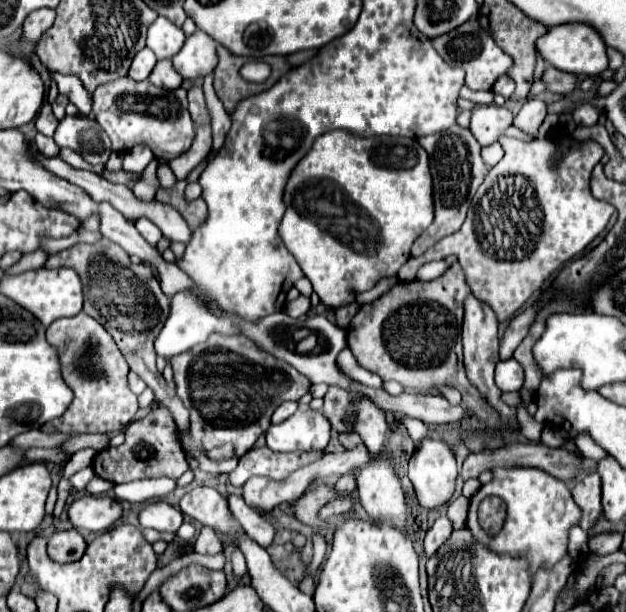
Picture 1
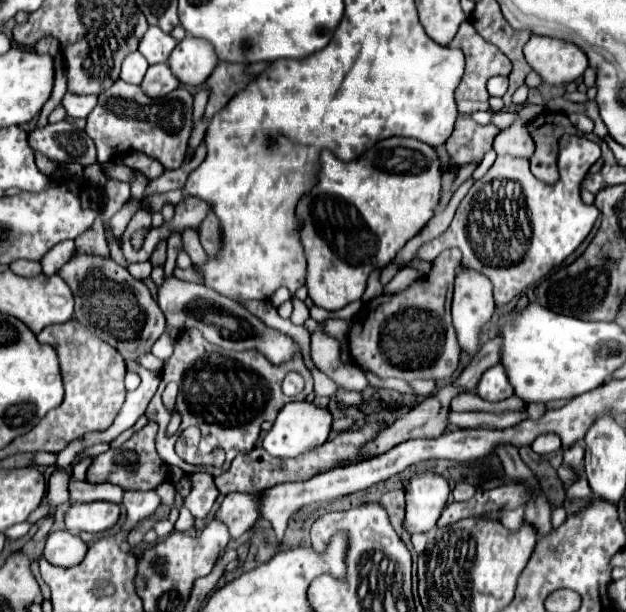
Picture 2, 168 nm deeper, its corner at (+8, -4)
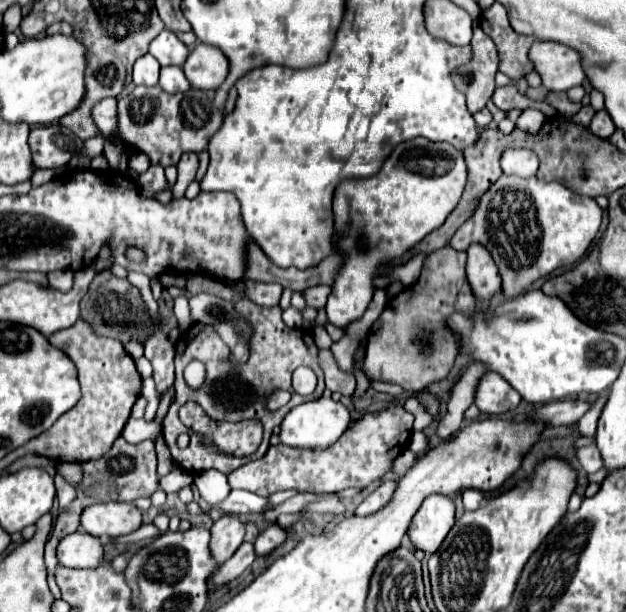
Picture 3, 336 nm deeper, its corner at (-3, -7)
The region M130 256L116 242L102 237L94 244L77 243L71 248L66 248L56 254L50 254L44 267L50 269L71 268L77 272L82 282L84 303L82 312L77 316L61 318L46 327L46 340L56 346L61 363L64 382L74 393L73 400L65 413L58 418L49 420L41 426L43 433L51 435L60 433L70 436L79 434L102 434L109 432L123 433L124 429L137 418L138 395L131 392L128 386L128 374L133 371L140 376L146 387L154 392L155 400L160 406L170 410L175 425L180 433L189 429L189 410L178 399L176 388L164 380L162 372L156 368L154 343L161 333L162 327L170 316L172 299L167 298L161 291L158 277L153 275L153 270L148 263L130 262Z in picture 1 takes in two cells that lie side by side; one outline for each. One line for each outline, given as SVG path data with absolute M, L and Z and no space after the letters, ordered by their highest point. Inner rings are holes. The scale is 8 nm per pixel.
M102 237L94 244L77 243L66 251L50 254L44 267L71 268L77 272L84 296L82 312L95 318L111 334L130 371L139 375L146 387L153 390L155 400L170 410L178 431L184 433L189 429L189 410L178 399L176 388L164 380L155 362L158 355L154 343L169 319L172 299L163 294L158 277L153 275L154 271L148 263L133 264L130 256L122 246Z
M79 312L77 316L61 318L46 327L46 340L56 346L64 382L74 393L65 413L41 426L43 433L79 434L123 433L137 418L138 395L128 386L129 366L109 332L95 318Z

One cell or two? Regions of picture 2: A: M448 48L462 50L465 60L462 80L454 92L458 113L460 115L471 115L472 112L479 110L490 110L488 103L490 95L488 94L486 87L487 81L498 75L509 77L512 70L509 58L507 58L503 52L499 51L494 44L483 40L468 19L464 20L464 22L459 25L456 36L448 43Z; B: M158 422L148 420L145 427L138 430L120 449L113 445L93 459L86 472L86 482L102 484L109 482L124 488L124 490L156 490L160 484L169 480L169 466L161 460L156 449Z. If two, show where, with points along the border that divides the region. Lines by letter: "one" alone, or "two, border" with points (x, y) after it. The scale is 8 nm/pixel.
A: two, border (456, 101), (458, 99), (466, 99), (487, 102)
B: one

